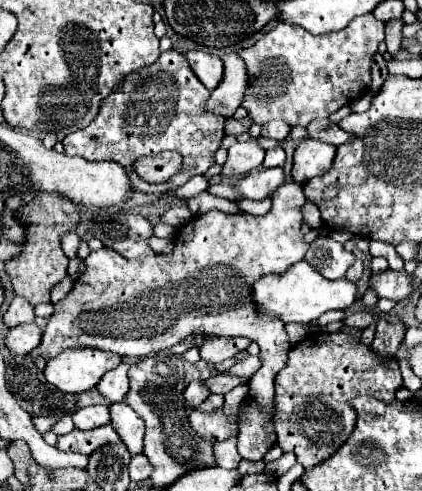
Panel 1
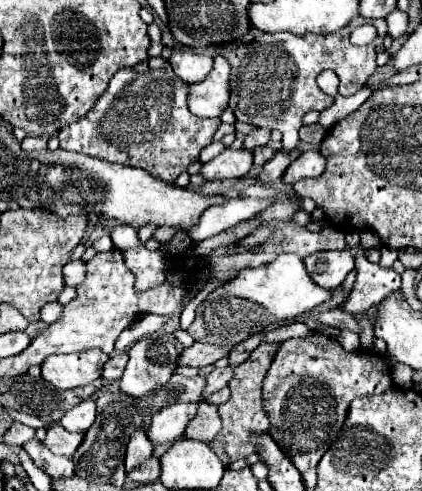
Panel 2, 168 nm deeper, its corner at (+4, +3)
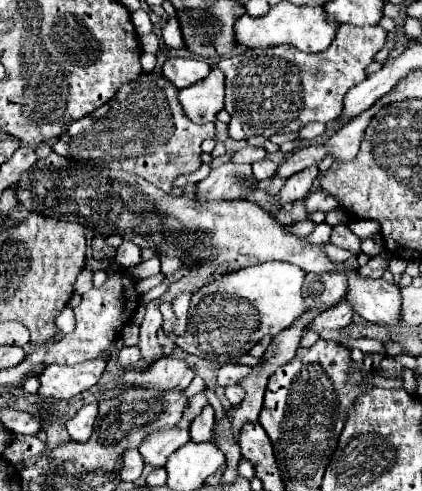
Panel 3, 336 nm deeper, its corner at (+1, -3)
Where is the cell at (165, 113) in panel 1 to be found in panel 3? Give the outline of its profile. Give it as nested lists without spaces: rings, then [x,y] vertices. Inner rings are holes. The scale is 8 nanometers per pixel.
[[[142,73],[134,83],[126,83],[126,87],[120,87],[118,95],[110,99],[110,103],[104,103],[90,115],[86,115],[80,121],[74,121],[68,131],[52,145],[52,151],[74,161],[94,161],[98,167],[108,167],[108,169],[122,169],[134,175],[144,177],[146,181],[154,183],[156,187],[164,189],[166,193],[172,191],[172,183],[178,175],[194,173],[200,169],[200,145],[204,139],[210,139],[214,135],[214,125],[196,125],[190,119],[186,119],[182,107],[178,105],[176,99],[178,89],[164,79],[162,75],[154,73]]]

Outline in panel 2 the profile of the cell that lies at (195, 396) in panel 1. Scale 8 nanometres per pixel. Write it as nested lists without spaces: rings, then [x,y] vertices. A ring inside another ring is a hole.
[[[177,401],[169,407],[163,407],[159,415],[153,415],[151,419],[151,429],[147,431],[149,439],[163,445],[173,439],[179,439],[191,421],[191,417],[197,413],[199,403],[187,403],[187,401]]]

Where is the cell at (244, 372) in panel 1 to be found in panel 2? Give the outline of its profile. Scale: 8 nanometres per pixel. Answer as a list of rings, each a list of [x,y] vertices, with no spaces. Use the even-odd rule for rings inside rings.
[[[229,365],[229,367],[223,367],[223,369],[213,369],[211,375],[207,377],[207,393],[203,395],[203,399],[205,399],[207,395],[223,389],[231,379],[233,379],[233,367],[231,367],[231,365]]]

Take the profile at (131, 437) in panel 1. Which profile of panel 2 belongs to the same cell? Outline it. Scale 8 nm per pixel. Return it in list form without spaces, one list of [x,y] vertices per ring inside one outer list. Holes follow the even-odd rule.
[[[137,429],[137,431],[131,435],[129,443],[127,443],[125,469],[133,469],[135,465],[141,465],[141,461],[147,459],[147,457],[151,457],[151,453],[153,453],[151,441],[147,439],[147,435],[145,435],[143,429]]]

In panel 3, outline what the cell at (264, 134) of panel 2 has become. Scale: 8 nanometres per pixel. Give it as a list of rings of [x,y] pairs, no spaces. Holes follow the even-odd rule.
[[[244,147],[232,155],[232,163],[256,163],[266,157],[264,147]]]

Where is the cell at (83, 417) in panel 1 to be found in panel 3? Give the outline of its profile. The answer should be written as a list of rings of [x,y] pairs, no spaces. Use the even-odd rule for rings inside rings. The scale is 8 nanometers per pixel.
[[[84,405],[72,419],[66,421],[66,429],[74,441],[86,441],[92,435],[92,427],[98,415],[98,405]]]

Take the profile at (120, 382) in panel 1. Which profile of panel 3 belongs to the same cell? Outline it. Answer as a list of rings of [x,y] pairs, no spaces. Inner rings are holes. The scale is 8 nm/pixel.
[[[124,347],[118,353],[118,361],[122,367],[132,367],[132,365],[140,363],[140,359],[142,359],[142,353],[138,347]]]

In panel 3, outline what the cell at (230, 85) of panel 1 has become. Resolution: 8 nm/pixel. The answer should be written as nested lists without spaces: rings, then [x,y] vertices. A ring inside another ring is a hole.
[[[216,67],[206,79],[178,91],[178,103],[194,123],[216,121],[216,113],[224,107],[224,75]]]

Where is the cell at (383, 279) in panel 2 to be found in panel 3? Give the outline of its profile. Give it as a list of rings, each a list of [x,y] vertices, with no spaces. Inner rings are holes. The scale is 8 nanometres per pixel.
[[[340,301],[338,305],[322,311],[310,325],[308,329],[310,331],[324,331],[324,329],[344,329],[348,327],[348,323],[352,321],[352,315],[354,315],[354,309],[346,303],[346,301]]]

